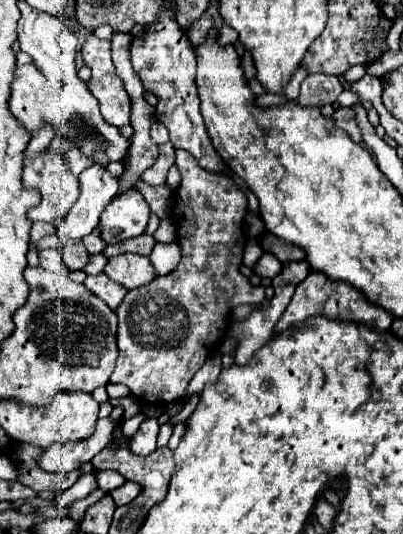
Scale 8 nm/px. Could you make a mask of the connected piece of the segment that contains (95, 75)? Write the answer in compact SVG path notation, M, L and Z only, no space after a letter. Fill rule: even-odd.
M89 35L81 47L81 55L85 65L93 71L87 83L93 97L99 101L99 109L103 119L109 125L121 127L129 123L129 95L115 73L111 61L111 41L97 39Z

